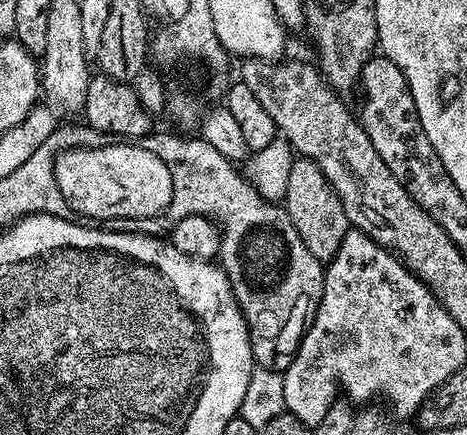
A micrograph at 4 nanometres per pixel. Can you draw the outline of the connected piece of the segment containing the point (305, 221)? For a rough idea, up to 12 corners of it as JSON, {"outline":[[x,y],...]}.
{"outline":[[295,158],[284,206],[312,257],[352,230],[320,165]]}

